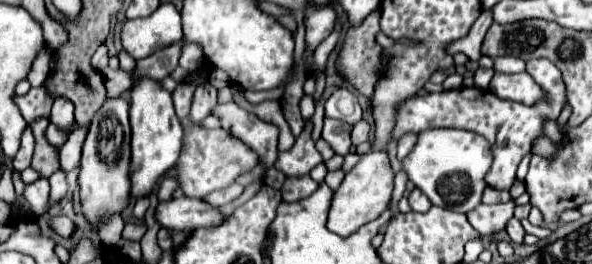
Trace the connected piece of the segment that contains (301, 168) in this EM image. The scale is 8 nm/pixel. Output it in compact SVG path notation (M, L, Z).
M312 118L304 120L302 134L296 138L290 150L278 152L278 162L274 162L274 168L284 172L286 176L304 176L322 162L320 152L314 148L312 128L314 128Z

